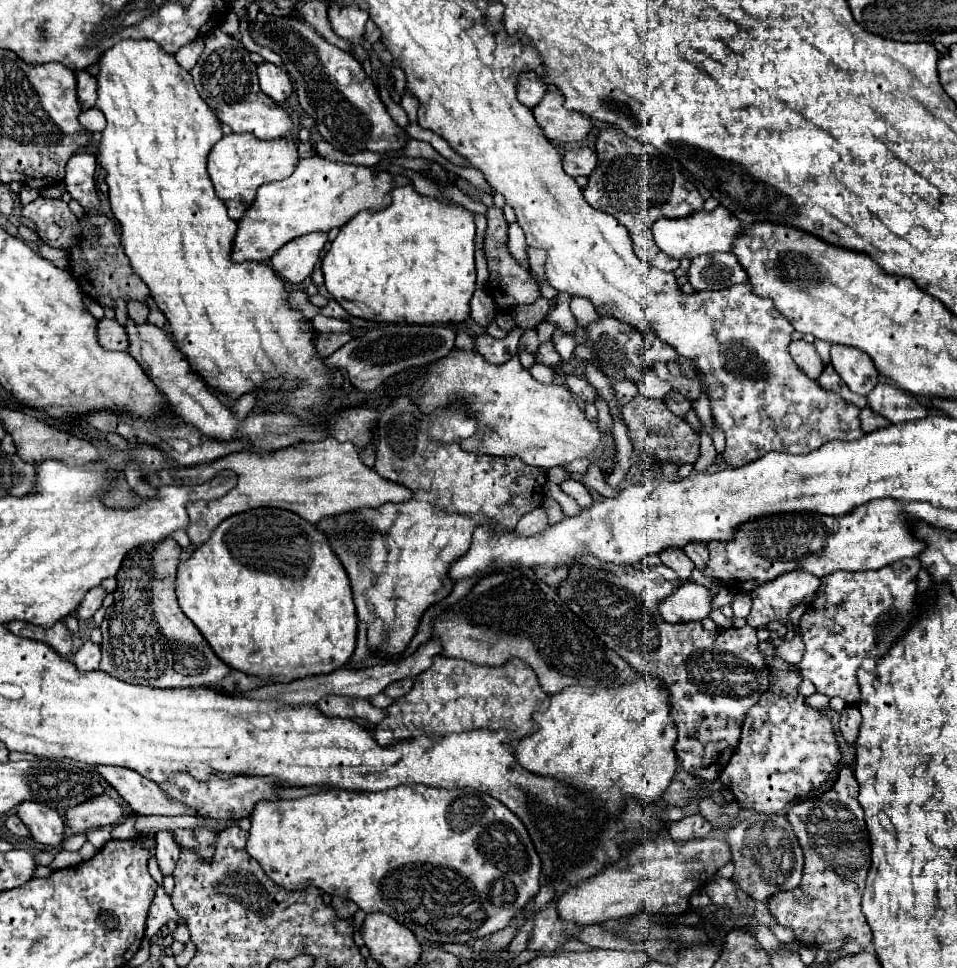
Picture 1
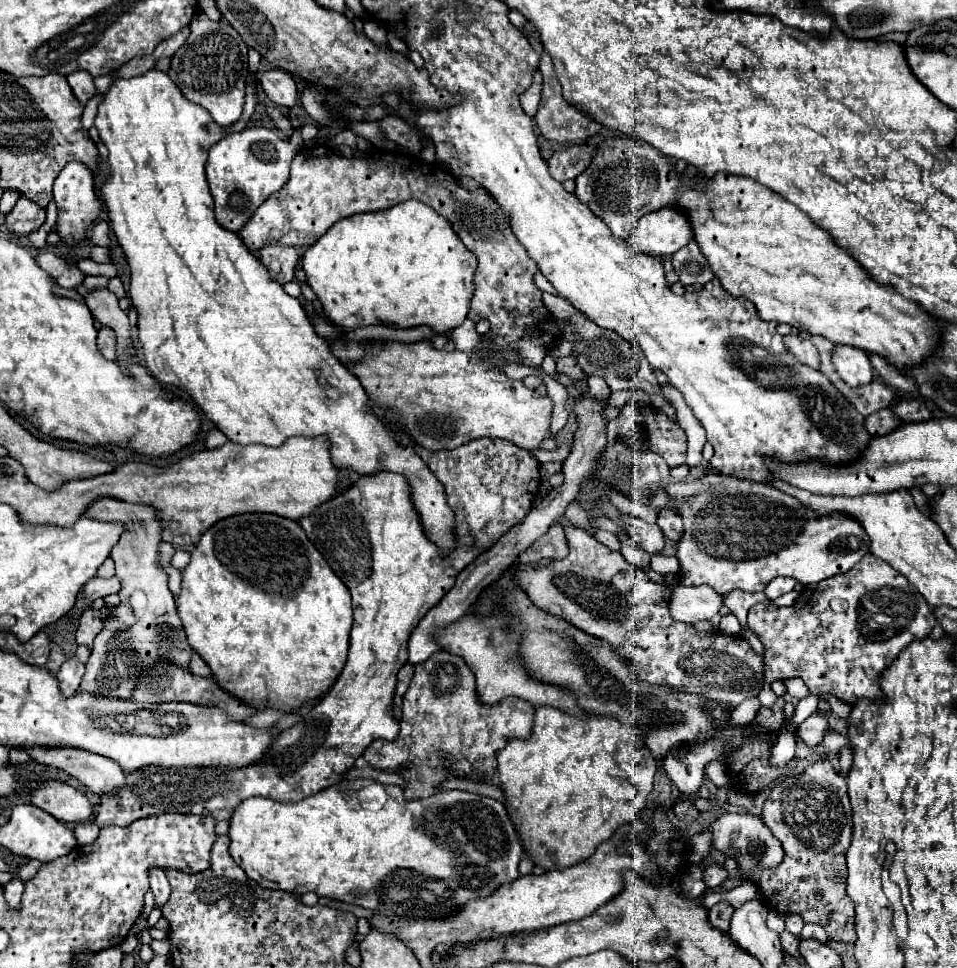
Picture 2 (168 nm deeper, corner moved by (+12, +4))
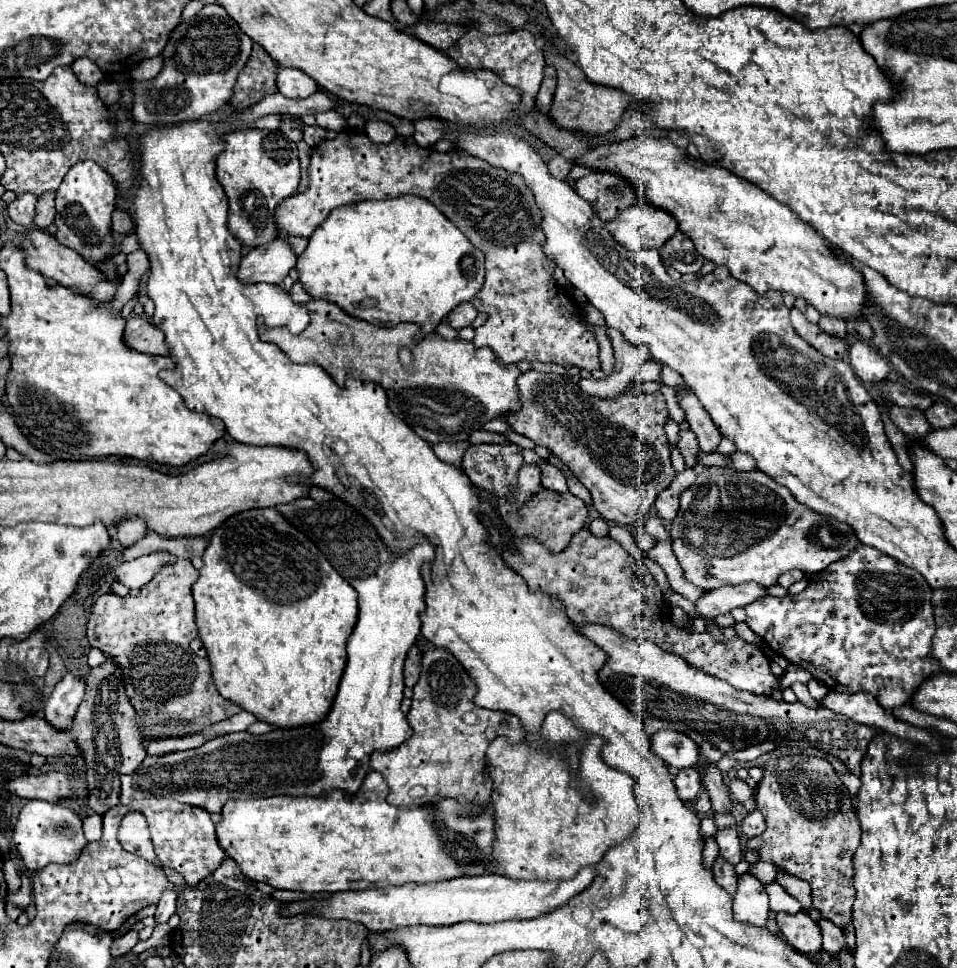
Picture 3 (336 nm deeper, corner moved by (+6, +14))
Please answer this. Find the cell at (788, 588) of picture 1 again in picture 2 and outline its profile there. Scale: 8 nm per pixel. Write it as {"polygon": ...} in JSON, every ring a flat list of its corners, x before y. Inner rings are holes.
{"polygon":[[777,577,777,579,773,579,773,581,765,587,765,595,767,595,767,599,775,601,779,595,793,591,795,585,797,585,797,583,795,583,795,579,791,579,791,577]]}

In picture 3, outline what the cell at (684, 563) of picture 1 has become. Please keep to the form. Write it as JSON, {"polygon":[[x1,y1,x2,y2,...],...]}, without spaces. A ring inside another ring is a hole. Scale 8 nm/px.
{"polygon":[[535,369,523,373,517,379,517,387,521,391,521,411,507,413,509,425,519,433,545,445,555,453,573,473,575,477,589,489,593,497,595,509,603,515,603,519,619,525,632,525,641,516,649,513,657,495,661,493,659,483,671,483,675,477,675,469,669,459,667,437,663,431,663,421,669,417,665,409,665,397,661,393,623,393,613,401,595,399,585,395,577,383,565,379,555,373,539,373]]}

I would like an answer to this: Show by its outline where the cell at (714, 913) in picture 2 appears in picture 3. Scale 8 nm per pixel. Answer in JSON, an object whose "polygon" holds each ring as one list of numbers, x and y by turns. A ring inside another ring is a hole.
{"polygon":[[721,857,717,859,717,863,713,867,713,877,715,877,717,885,721,885,731,897,733,897,733,893,737,893,737,875,735,875,735,869,727,861,723,861]]}

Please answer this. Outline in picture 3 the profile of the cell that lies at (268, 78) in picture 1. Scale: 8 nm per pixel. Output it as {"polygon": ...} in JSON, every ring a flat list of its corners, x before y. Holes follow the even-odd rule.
{"polygon":[[279,67,279,71,277,71,277,89,285,97,301,99,301,97,313,95,317,91,317,83,299,69]]}

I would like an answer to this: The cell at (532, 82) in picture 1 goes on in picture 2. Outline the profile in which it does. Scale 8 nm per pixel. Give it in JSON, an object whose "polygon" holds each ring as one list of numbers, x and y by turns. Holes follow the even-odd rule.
{"polygon":[[537,71,535,77,533,77,533,87,529,87,523,95,521,95,521,107,533,117,537,113,537,105,539,105,539,99,541,99,541,73]]}

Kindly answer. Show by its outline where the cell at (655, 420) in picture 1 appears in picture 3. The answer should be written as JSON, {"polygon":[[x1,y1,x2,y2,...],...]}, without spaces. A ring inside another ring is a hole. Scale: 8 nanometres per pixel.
{"polygon":[[681,429,679,431,679,441,677,441,677,447,685,459,685,463,689,467,695,465,695,455,697,455,697,437,693,437,693,431,691,429]]}

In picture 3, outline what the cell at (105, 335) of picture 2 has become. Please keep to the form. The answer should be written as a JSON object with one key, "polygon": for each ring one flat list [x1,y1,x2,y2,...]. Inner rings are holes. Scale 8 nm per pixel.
{"polygon":[[141,317,127,319,123,343,133,351,141,351,141,353,149,353,149,355,165,355,167,353,167,347,163,343,163,333]]}

